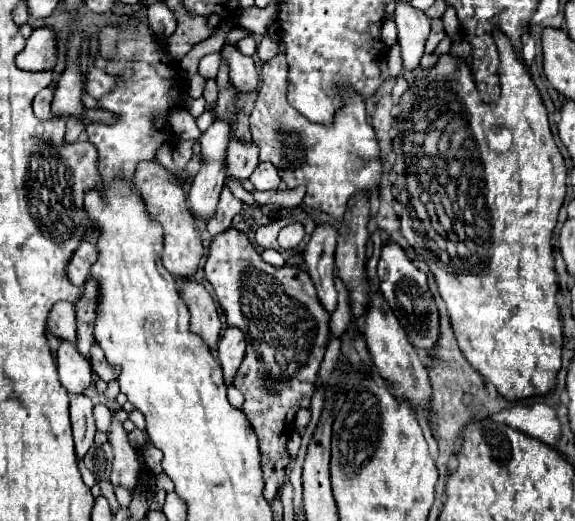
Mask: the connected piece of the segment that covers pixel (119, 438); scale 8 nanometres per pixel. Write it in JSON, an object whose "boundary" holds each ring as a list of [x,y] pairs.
{"boundary":[[[112,421],[112,429],[108,435],[108,441],[114,449],[114,471],[112,471],[112,485],[114,487],[126,487],[132,495],[138,489],[138,477],[140,477],[140,463],[138,463],[138,451],[128,443],[128,433],[124,427],[116,421]]]}

